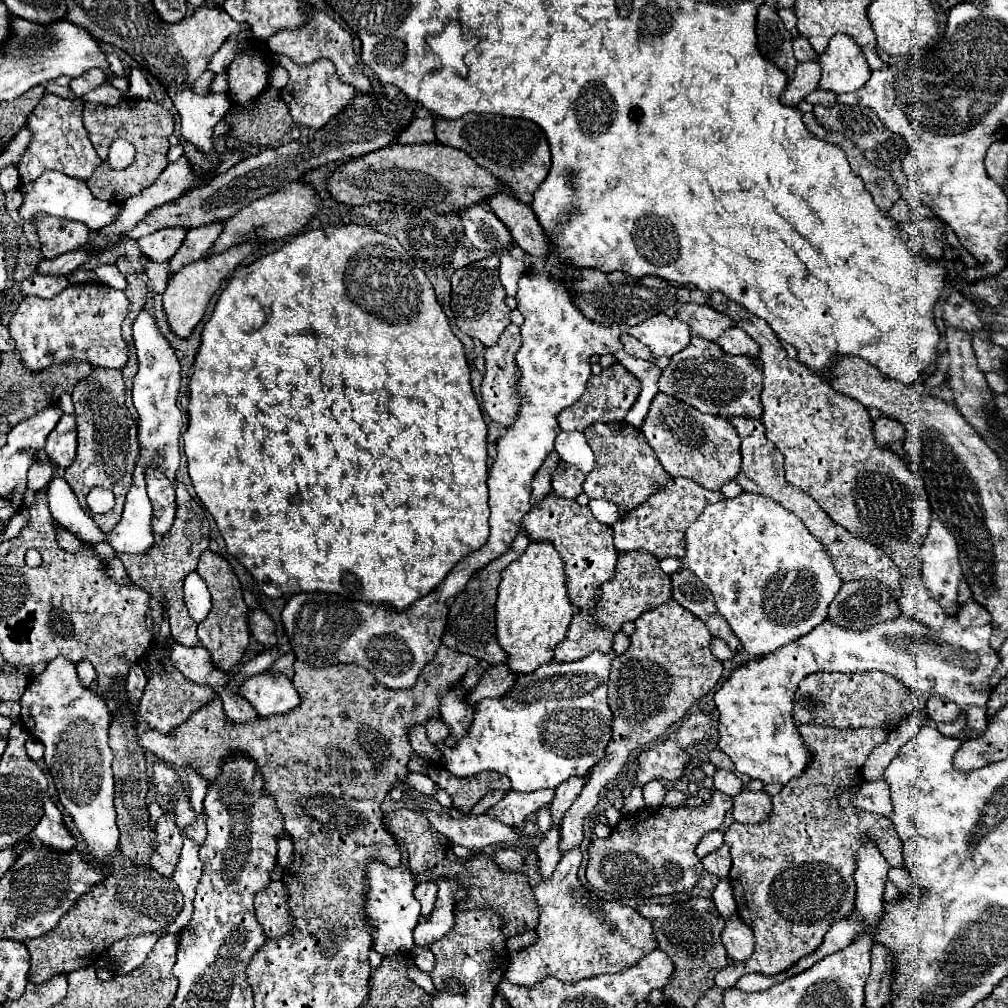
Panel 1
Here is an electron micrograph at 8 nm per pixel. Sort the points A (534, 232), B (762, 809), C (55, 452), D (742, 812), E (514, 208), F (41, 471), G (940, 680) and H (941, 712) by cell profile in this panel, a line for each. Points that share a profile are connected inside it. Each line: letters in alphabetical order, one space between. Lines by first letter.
A E
B D
C
F
G
H

